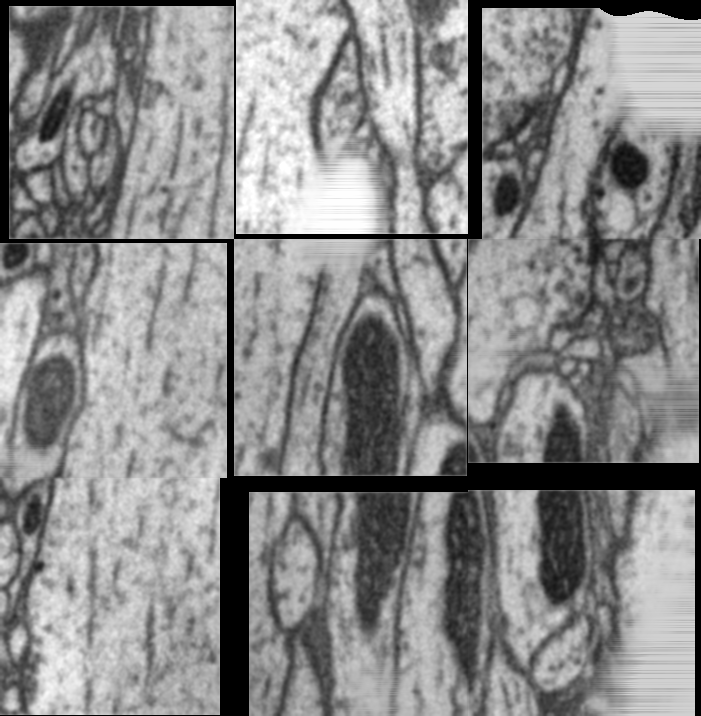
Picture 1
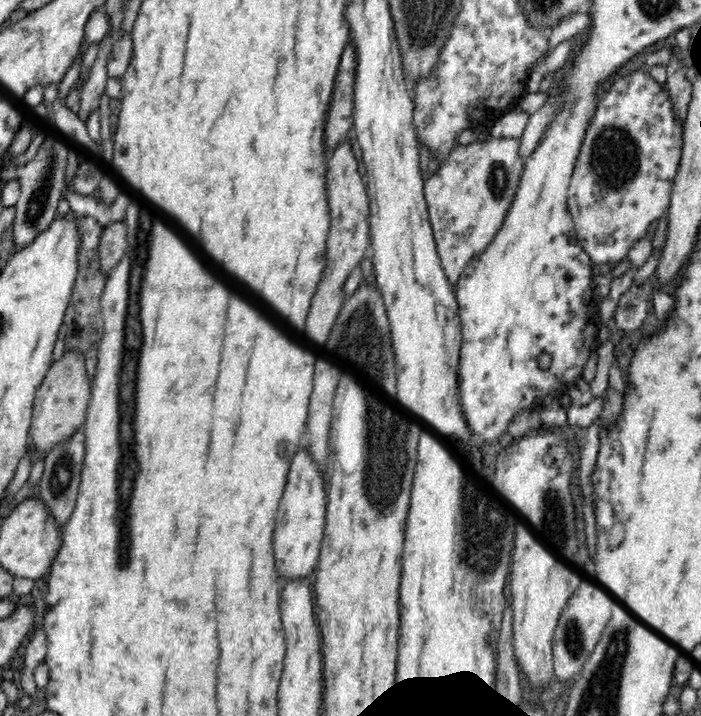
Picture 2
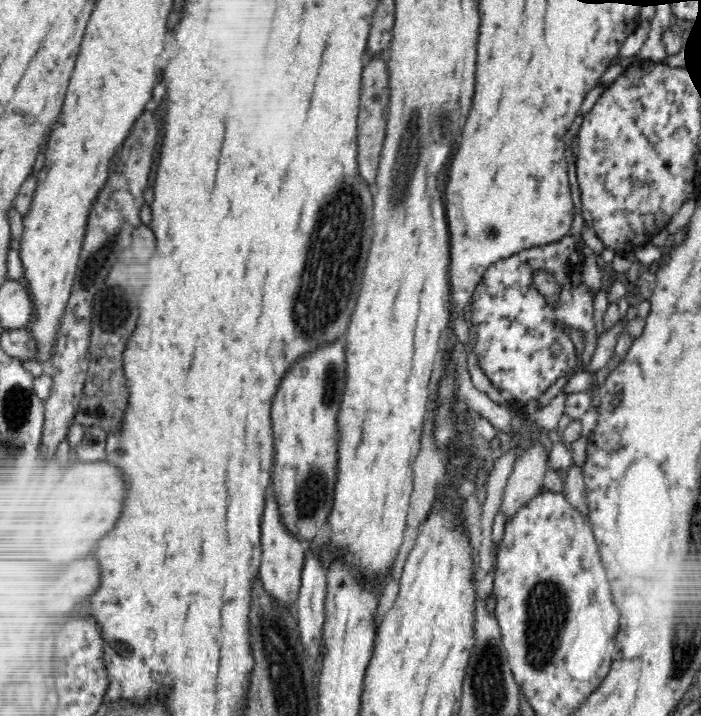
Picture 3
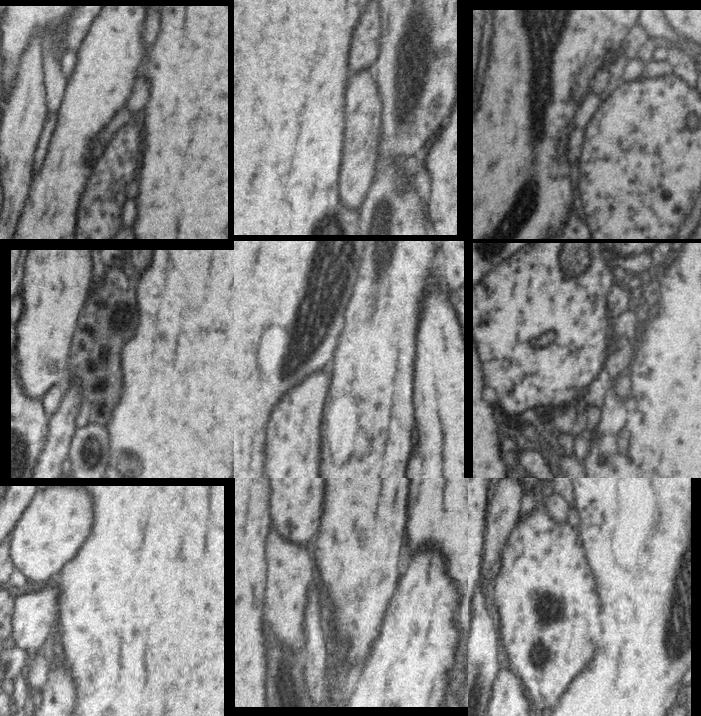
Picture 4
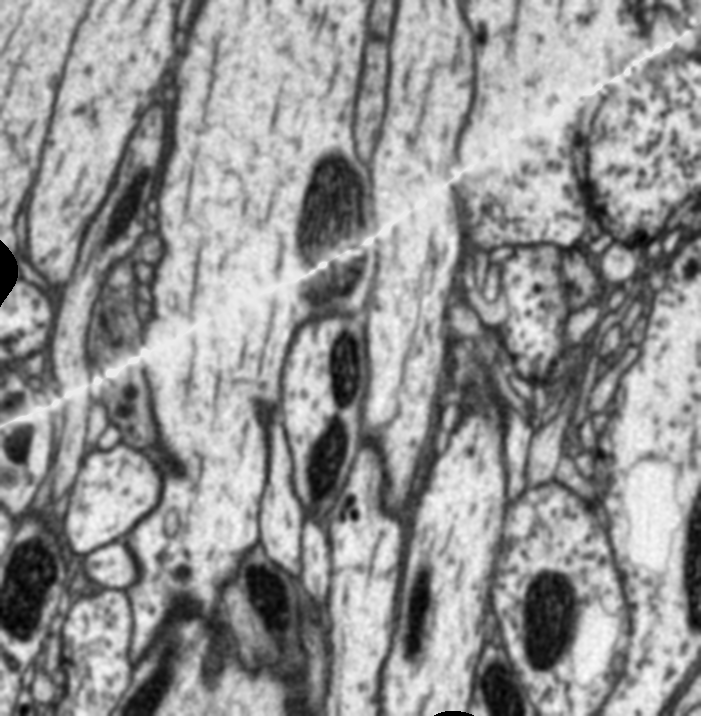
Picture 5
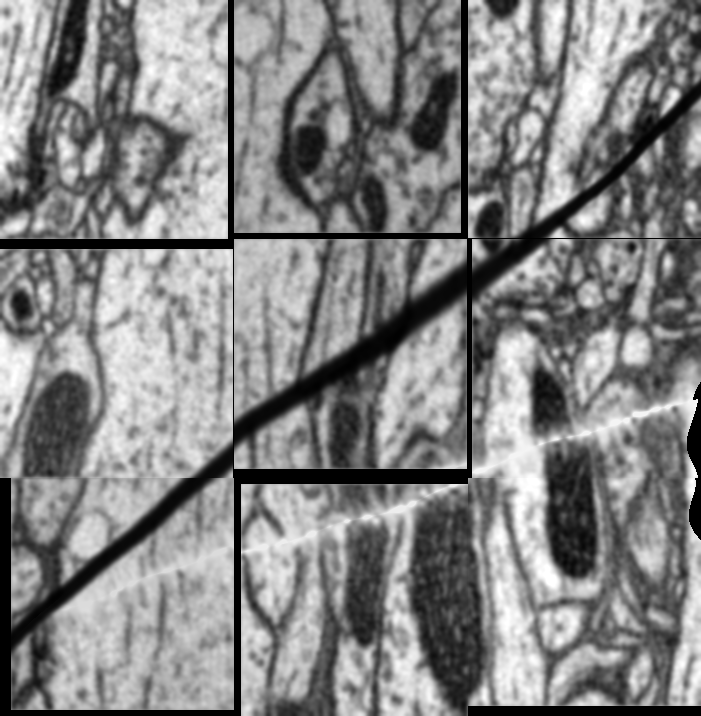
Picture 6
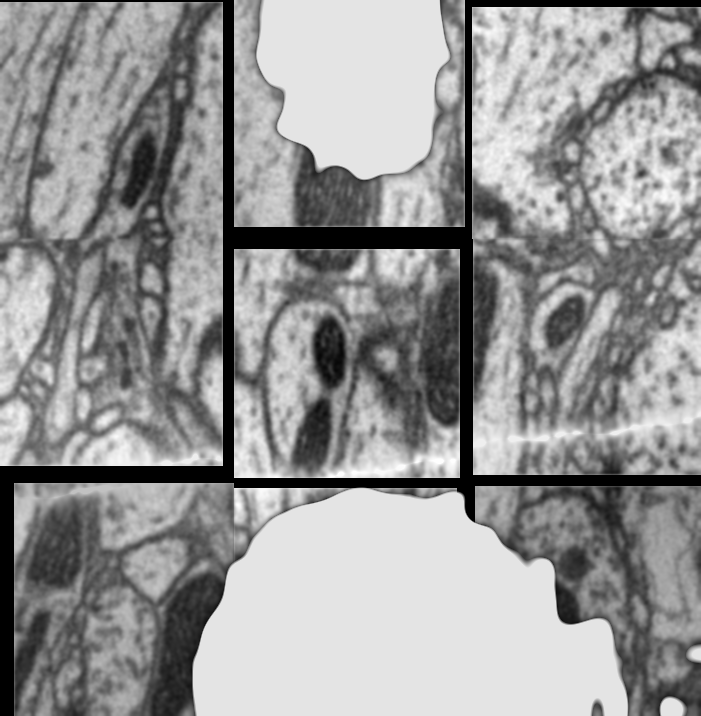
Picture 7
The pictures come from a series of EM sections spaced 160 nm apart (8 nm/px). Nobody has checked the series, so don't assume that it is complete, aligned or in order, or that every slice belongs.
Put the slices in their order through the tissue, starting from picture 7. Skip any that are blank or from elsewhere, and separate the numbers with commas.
7, 5, 3, 4, 2, 1, 6

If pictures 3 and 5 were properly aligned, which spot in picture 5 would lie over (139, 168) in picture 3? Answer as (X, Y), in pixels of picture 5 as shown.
(133, 172)

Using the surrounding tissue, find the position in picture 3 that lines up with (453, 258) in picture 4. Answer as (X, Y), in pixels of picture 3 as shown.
(456, 256)

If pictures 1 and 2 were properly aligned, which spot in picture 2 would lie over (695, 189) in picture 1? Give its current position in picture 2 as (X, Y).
(675, 187)

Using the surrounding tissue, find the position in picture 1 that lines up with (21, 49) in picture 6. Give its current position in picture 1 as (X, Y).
(38, 47)

